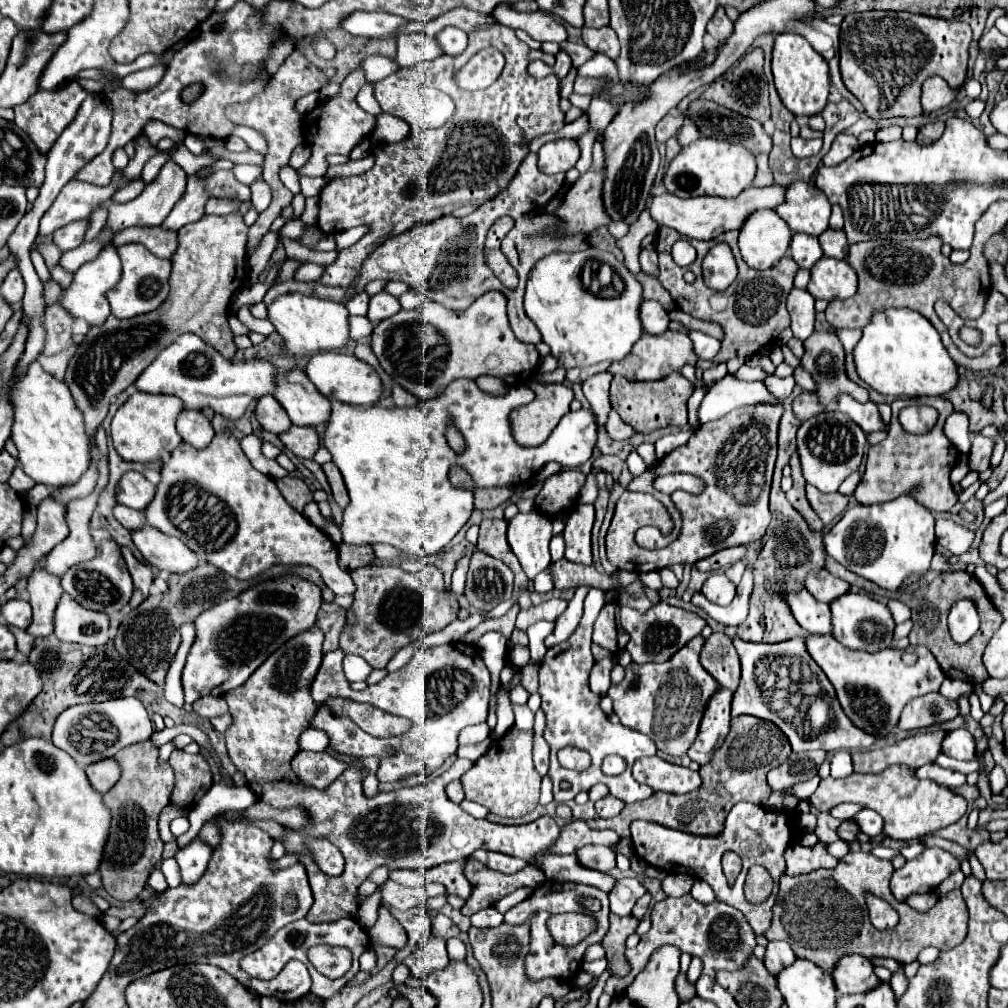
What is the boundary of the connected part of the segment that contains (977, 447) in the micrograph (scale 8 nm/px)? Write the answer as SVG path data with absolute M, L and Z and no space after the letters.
M974 436L972 438L972 448L970 448L970 468L984 472L990 466L990 456L994 450L994 438L986 436Z

